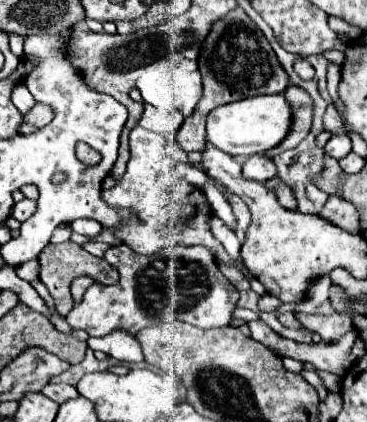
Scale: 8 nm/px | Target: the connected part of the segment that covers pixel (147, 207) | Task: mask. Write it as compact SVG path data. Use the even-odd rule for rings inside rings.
M139 125L131 129L131 159L127 163L127 171L113 189L103 191L103 199L113 207L131 207L135 211L135 219L127 227L113 229L113 233L141 255L151 255L151 251L159 251L159 247L167 247L171 243L205 245L207 249L215 251L217 261L233 263L223 245L211 235L211 207L205 195L185 179L181 179L173 169L173 163L177 161L181 151L175 147L165 147L165 139L159 139L161 137L157 133L145 131ZM195 217L197 225L193 225Z

